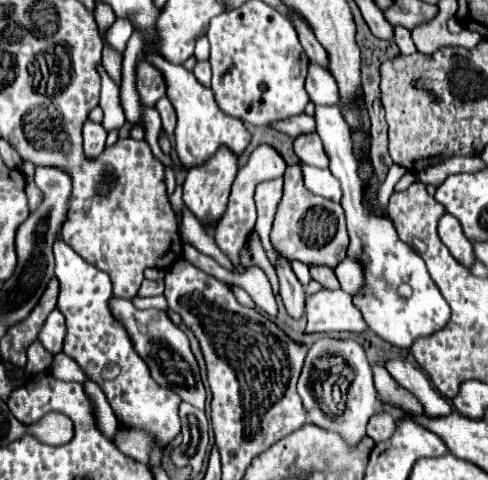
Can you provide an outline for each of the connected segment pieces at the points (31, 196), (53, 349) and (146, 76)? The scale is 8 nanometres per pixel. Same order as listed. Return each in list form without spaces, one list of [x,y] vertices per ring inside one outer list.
[[[32,178],[32,184],[26,184],[26,196],[28,196],[30,210],[36,210],[36,208],[38,208],[38,204],[42,202],[42,192],[36,188],[34,178]]]
[[[50,312],[38,340],[44,344],[44,348],[50,352],[50,354],[60,354],[63,348],[64,336],[66,334],[65,318],[58,312]]]
[[[138,62],[138,94],[142,98],[144,106],[154,106],[162,96],[166,96],[166,84],[164,84],[164,76],[162,72],[154,66],[144,62]]]

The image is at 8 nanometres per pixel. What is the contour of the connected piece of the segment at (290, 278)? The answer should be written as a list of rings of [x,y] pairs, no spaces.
[[[280,258],[280,266],[276,270],[278,270],[278,278],[280,278],[280,298],[282,298],[284,306],[286,306],[286,312],[288,312],[288,316],[298,320],[306,310],[304,286],[294,276],[288,260]]]

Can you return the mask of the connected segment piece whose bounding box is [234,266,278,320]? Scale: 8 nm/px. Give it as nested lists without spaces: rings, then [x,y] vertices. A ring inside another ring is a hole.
[[[253,266],[246,269],[245,272],[236,274],[234,284],[244,288],[250,294],[256,306],[270,316],[270,320],[276,318],[276,314],[278,314],[276,298],[272,294],[270,282],[268,282],[268,278],[266,278],[266,274],[260,266]]]

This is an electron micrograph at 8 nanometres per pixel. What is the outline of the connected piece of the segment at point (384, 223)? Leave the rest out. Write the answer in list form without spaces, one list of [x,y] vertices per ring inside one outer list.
[[[316,104],[316,134],[324,144],[324,152],[330,162],[330,172],[342,184],[342,208],[348,224],[348,256],[356,258],[364,268],[364,284],[358,294],[352,296],[354,306],[362,312],[366,324],[384,342],[400,348],[408,348],[416,338],[430,336],[444,328],[450,320],[450,306],[440,294],[438,286],[430,280],[424,260],[404,244],[390,220],[378,220],[362,204],[362,188],[358,178],[358,164],[352,156],[352,142],[348,124],[344,122],[338,106],[318,106]]]

